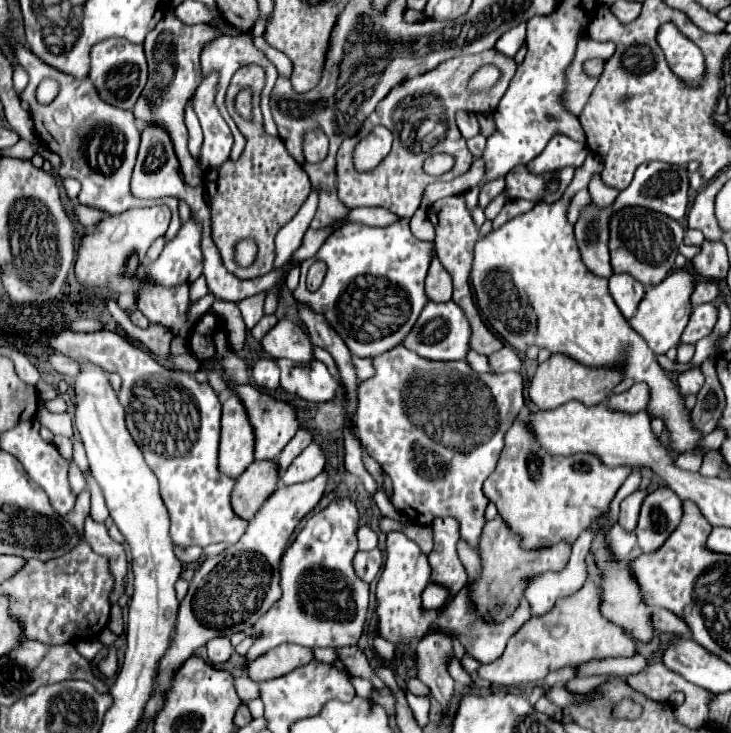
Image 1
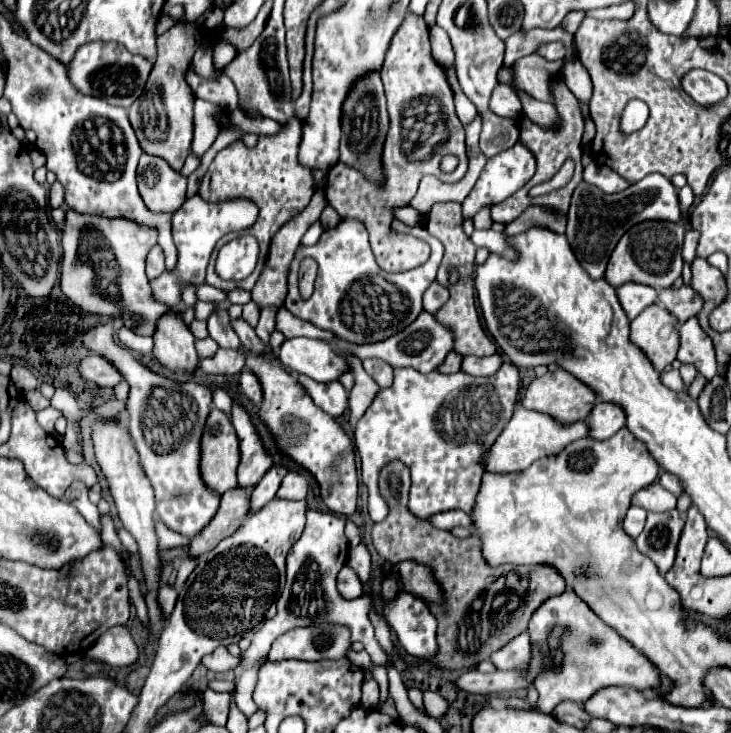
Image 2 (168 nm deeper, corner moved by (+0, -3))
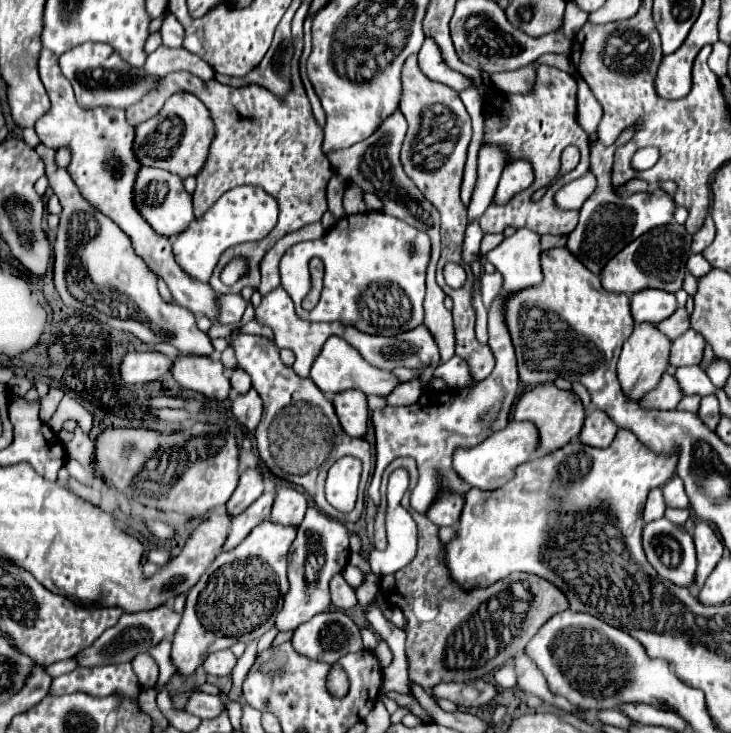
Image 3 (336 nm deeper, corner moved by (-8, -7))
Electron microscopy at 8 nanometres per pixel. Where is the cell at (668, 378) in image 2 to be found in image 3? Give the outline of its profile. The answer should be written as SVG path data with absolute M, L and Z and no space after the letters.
M666 373L666 375L662 377L660 385L658 385L656 389L648 391L648 393L642 397L640 405L642 405L642 407L648 407L648 409L674 409L674 407L680 403L682 397L684 397L684 393L682 393L678 381L676 381L672 375Z

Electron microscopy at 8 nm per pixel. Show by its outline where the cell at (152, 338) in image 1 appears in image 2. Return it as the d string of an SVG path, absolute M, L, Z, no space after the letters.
M238 403L232 405L232 425L240 441L240 465L238 465L238 485L242 489L254 487L264 473L272 467L272 457L262 449L260 437L250 423L246 409Z

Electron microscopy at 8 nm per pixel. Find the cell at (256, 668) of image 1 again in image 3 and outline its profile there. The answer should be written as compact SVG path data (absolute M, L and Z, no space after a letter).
M326 611L326 613L312 617L310 621L302 623L294 631L294 637L292 637L290 643L292 643L296 653L306 655L306 657L316 659L316 661L330 663L330 665L334 665L340 657L344 657L348 653L356 653L356 651L364 649L360 627L344 611Z

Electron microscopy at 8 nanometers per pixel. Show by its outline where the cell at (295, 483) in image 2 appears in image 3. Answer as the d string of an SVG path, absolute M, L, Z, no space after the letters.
M282 485L278 487L276 493L276 503L272 507L272 515L270 519L274 523L282 523L282 525L300 525L304 519L304 513L308 509L308 499L304 493L300 493L294 487Z

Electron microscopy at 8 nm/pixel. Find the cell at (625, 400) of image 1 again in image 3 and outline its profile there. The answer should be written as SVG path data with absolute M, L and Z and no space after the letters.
M594 409L592 413L586 415L584 427L580 431L580 441L590 447L608 447L614 441L616 431L618 431L616 423L612 423L612 419L604 415L604 411Z

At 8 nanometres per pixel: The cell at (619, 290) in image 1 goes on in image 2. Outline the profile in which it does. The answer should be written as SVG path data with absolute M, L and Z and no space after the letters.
M624 283L622 287L616 289L618 299L622 309L626 311L628 319L632 321L638 313L642 313L646 307L654 305L658 301L658 291L648 285L638 285L638 283Z

